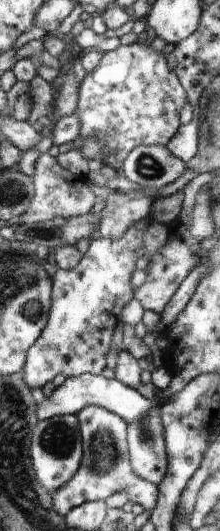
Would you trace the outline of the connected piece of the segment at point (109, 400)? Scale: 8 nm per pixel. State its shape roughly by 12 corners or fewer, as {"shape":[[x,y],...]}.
{"shape":[[101,374],[66,378],[35,404],[38,421],[99,405],[126,423],[154,402]]}

